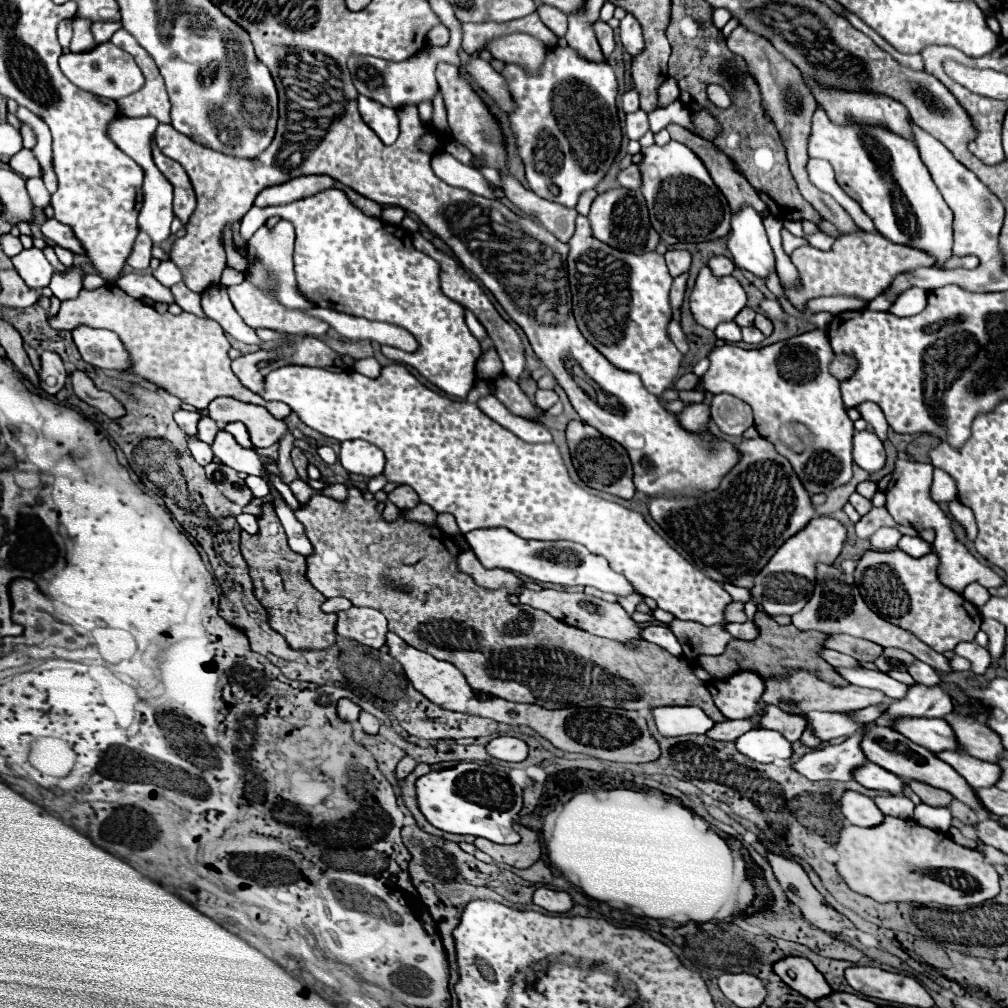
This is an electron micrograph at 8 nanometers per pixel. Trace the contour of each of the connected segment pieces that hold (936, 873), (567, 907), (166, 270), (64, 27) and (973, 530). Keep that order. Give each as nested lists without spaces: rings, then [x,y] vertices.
[[[884,816],[878,826],[860,828],[860,826],[844,826],[838,832],[838,840],[834,842],[834,850],[838,852],[836,870],[850,890],[868,896],[876,902],[916,902],[922,906],[968,906],[982,904],[992,900],[1000,892],[998,872],[984,860],[978,850],[964,848],[956,844],[948,834],[938,830],[930,830],[920,826],[914,820],[902,820],[894,816]]]
[[[538,888],[534,892],[534,904],[550,914],[566,914],[572,910],[572,898],[566,892],[556,892],[550,888]]]
[[[162,260],[160,266],[154,270],[154,278],[170,288],[170,286],[182,282],[184,274],[182,274],[180,268],[176,268],[176,264],[172,260]]]
[[[72,20],[62,22],[62,24],[58,26],[57,35],[60,44],[62,44],[62,48],[68,50],[68,46],[70,46],[70,38],[72,38]]]
[[[952,500],[950,504],[948,504],[948,508],[950,508],[950,514],[966,528],[966,534],[968,534],[968,538],[970,540],[974,540],[976,538],[976,534],[978,534],[978,526],[976,526],[976,518],[974,518],[974,514],[972,514],[972,510],[968,508],[968,506],[964,506],[964,504],[960,504],[958,500]]]

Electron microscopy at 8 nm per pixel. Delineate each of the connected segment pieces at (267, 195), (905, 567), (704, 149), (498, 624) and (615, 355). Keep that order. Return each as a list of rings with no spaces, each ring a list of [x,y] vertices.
[[[302,176],[288,180],[278,186],[270,186],[264,192],[258,194],[256,206],[280,206],[280,204],[290,204],[294,200],[302,200],[308,196],[314,196],[318,192],[324,192],[328,188],[334,188],[338,180],[330,176]]]
[[[866,550],[858,560],[854,578],[868,608],[872,608],[884,620],[910,630],[932,650],[942,654],[954,650],[956,644],[964,640],[972,642],[980,630],[982,616],[974,604],[966,602],[960,594],[948,590],[942,582],[938,582],[936,570],[938,556],[934,552],[922,558],[912,558],[902,550]]]
[[[668,124],[666,130],[670,132],[670,138],[672,138],[672,140],[682,142],[684,146],[688,146],[688,148],[704,162],[704,166],[708,168],[712,180],[716,182],[716,186],[718,186],[718,188],[722,190],[722,194],[726,196],[726,200],[728,200],[732,212],[738,212],[738,210],[742,210],[744,206],[752,206],[762,218],[768,218],[768,208],[766,208],[766,204],[760,200],[758,192],[748,184],[748,180],[744,178],[744,174],[734,168],[734,162],[732,162],[720,148],[716,148],[710,140],[706,140],[706,138],[702,138],[702,136],[690,132],[690,130],[686,130],[686,128],[682,128],[682,126],[678,126],[678,124]]]
[[[358,488],[348,490],[346,502],[338,502],[328,496],[312,496],[310,502],[296,512],[296,518],[304,524],[306,536],[314,546],[314,554],[306,558],[306,576],[318,592],[326,598],[344,596],[358,608],[370,606],[380,610],[388,620],[390,632],[396,632],[406,644],[432,654],[438,660],[454,664],[464,674],[472,690],[510,702],[538,704],[550,710],[570,706],[606,706],[622,710],[698,706],[712,720],[726,722],[726,716],[718,712],[706,684],[694,674],[694,666],[686,658],[672,656],[646,640],[632,640],[626,644],[598,638],[580,628],[568,626],[542,610],[510,604],[510,590],[486,590],[476,586],[470,576],[456,572],[456,556],[460,554],[460,548],[454,544],[452,536],[432,532],[440,528],[408,522],[402,516],[394,522],[384,522],[382,514],[376,510],[376,500],[366,502]]]
[[[584,216],[576,218],[576,232],[570,238],[568,246],[570,246],[568,280],[570,280],[570,294],[572,294],[572,312],[580,332],[614,366],[628,372],[636,372],[642,378],[646,390],[660,398],[678,378],[678,370],[682,362],[682,354],[678,352],[678,348],[668,336],[668,324],[672,320],[670,286],[674,278],[668,272],[664,256],[658,252],[632,254],[618,248],[610,248],[608,244],[594,238],[590,222]]]

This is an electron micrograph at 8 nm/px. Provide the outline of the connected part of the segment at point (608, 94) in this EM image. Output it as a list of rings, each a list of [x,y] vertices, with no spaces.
[[[552,46],[548,48],[546,62],[538,74],[526,74],[520,66],[508,64],[502,76],[508,80],[512,98],[516,102],[516,110],[510,112],[510,122],[516,134],[520,158],[526,166],[526,180],[530,188],[540,198],[562,204],[566,208],[574,208],[582,192],[594,190],[602,182],[614,164],[616,154],[620,152],[622,130],[616,110],[618,82],[614,70],[610,64],[594,64],[580,58],[570,46]]]

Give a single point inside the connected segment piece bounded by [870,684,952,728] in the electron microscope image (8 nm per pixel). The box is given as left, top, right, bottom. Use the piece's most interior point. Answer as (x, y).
(922, 701)

